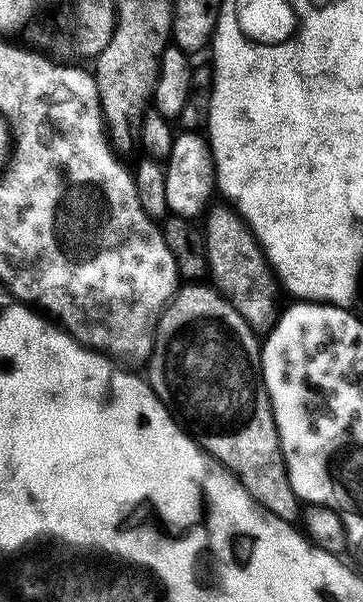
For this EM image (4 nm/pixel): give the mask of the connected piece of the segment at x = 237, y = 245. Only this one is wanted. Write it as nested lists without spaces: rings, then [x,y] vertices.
[[[214,204],[203,217],[205,254],[209,260],[208,276],[217,292],[222,293],[233,304],[239,315],[243,315],[253,332],[264,335],[272,329],[279,316],[279,285],[271,272],[269,262],[265,259],[265,252],[261,250],[261,244],[249,229],[249,224],[235,208],[222,204]]]

